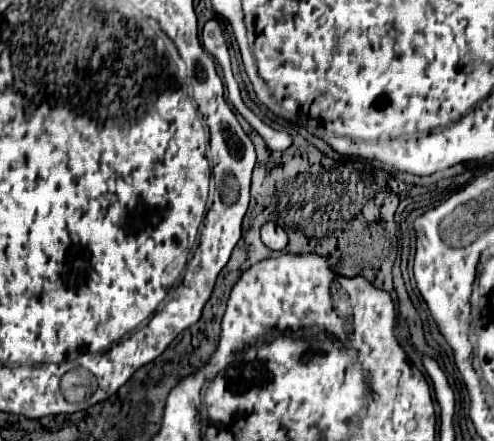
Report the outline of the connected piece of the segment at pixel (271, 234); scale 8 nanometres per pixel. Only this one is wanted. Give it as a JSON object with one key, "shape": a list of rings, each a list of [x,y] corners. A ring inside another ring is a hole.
{"shape":[[[266,222],[262,226],[262,242],[270,248],[270,250],[284,250],[288,244],[288,236],[284,232],[282,226],[274,224],[274,222]]]}

